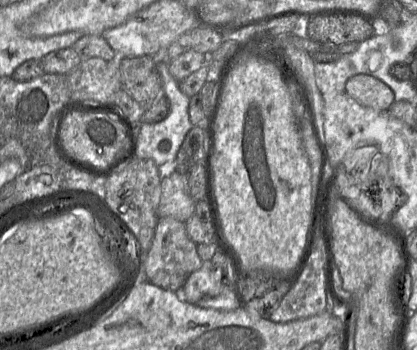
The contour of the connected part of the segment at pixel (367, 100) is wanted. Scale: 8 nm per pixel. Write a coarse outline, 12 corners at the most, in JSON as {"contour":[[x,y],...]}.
{"contour":[[367,74],[351,77],[345,91],[361,105],[387,112],[393,90]]}

